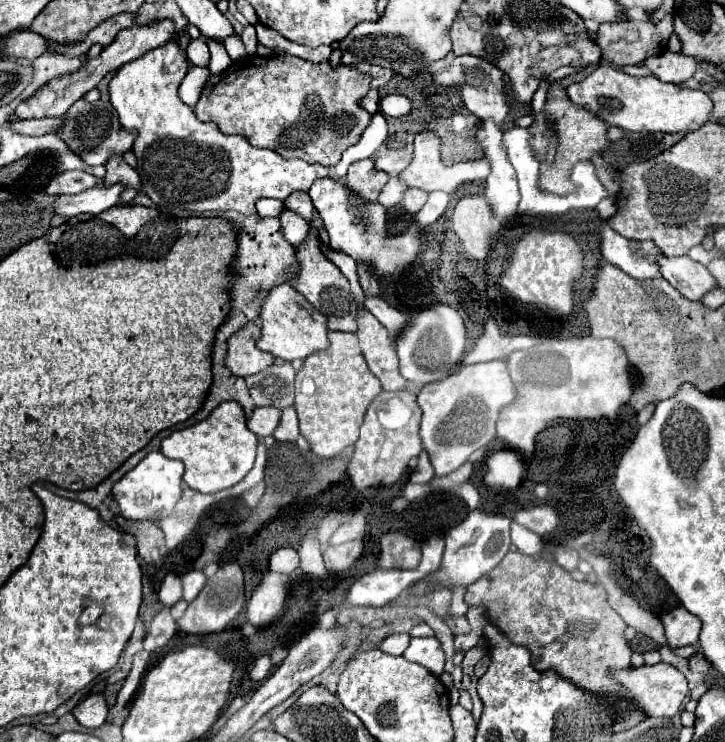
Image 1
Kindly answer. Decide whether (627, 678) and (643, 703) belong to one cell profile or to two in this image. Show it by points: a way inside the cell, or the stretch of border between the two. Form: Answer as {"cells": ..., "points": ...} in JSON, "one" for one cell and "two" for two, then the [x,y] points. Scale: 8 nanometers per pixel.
{"cells":"one","points":[[638,690]]}

